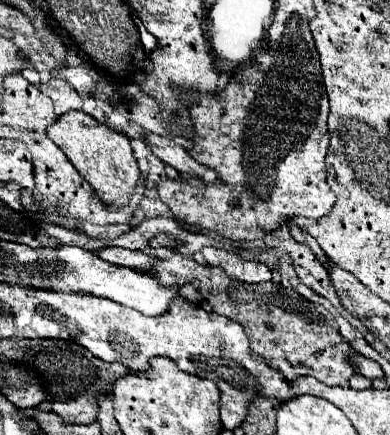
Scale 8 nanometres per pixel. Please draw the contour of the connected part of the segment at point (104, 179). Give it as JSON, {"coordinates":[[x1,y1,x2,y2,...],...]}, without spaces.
{"coordinates":[[72,110,60,116,50,126,48,136,66,154,66,158,74,164,82,178,92,186,94,194,102,200,102,204,110,208,124,208,130,204,130,198,140,180,140,168,132,154,130,138,100,124,98,120,80,110]]}

